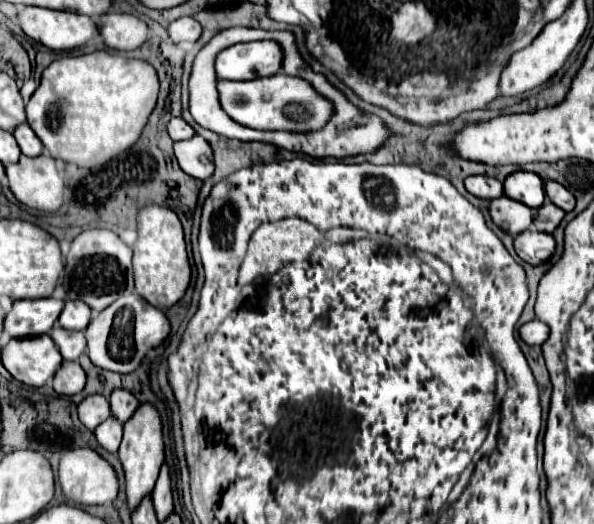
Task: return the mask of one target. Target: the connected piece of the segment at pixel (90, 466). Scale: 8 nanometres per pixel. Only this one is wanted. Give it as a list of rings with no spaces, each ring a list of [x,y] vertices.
[[[67,449],[59,461],[59,483],[67,499],[79,505],[109,505],[117,497],[119,483],[113,467],[93,449]]]

